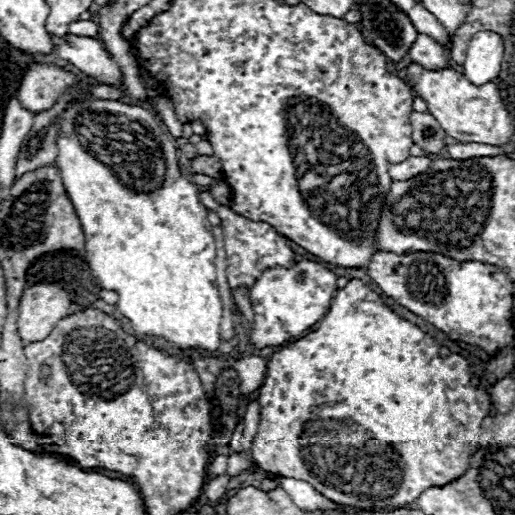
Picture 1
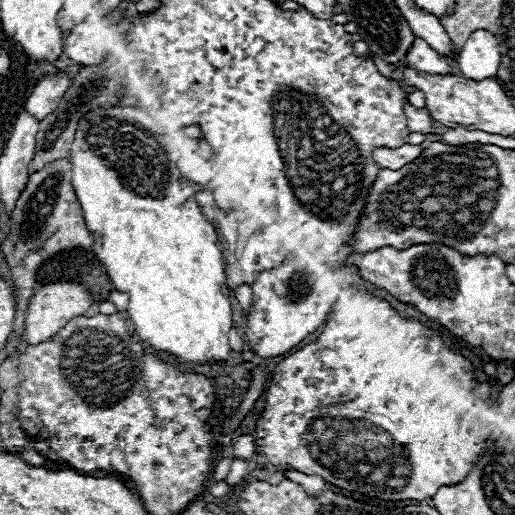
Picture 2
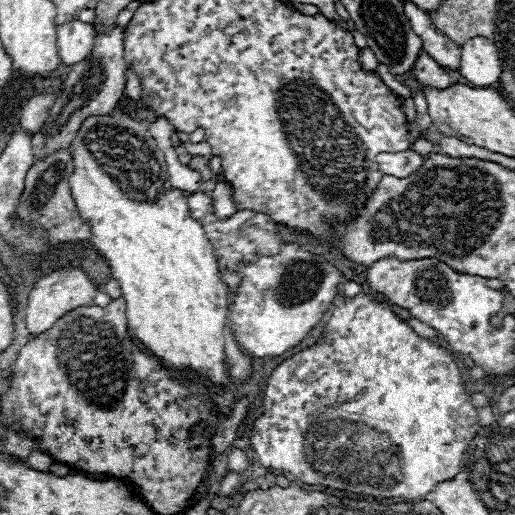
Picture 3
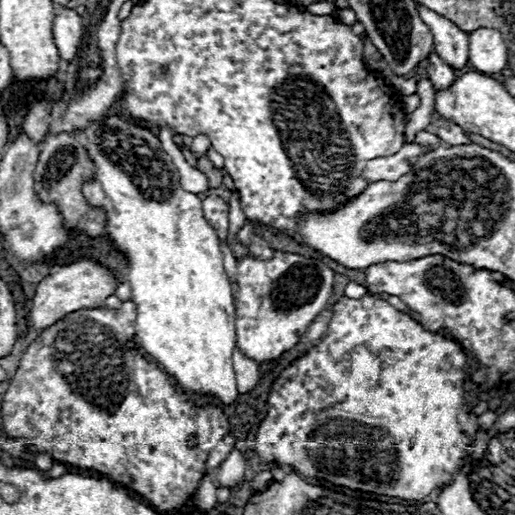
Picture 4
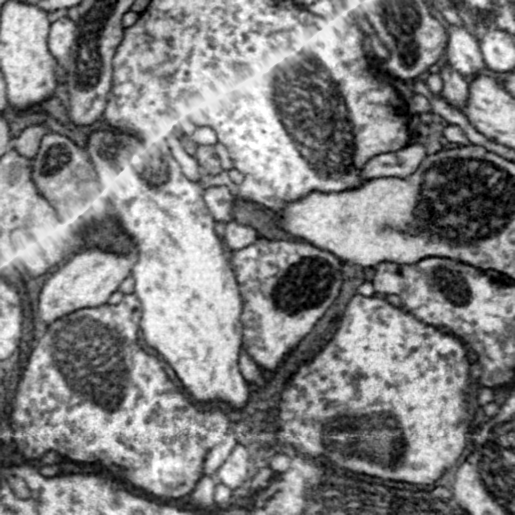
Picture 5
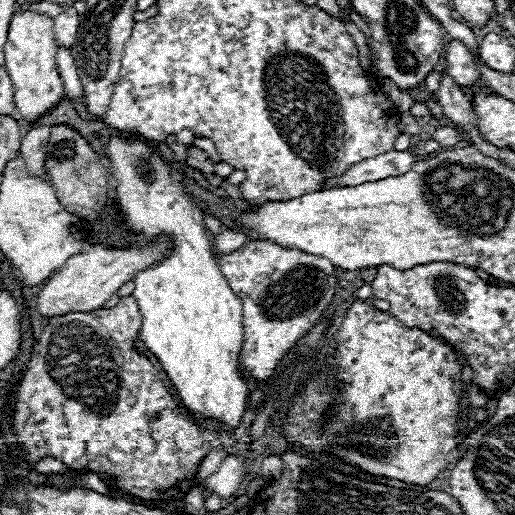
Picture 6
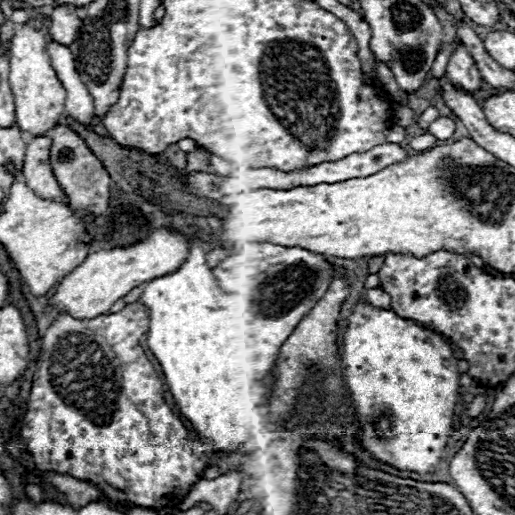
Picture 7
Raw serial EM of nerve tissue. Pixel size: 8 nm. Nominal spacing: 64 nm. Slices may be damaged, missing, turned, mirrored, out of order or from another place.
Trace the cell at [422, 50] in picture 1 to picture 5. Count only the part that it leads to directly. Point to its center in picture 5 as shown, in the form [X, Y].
[455, 86]

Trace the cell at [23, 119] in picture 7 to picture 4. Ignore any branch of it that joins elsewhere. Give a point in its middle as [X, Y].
[25, 15]

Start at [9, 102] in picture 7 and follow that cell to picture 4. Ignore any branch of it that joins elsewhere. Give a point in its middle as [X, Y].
[0, 58]

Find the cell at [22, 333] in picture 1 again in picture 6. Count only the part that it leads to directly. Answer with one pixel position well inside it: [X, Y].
[89, 280]

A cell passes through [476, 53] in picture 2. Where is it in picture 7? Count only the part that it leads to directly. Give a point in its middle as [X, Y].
[507, 50]

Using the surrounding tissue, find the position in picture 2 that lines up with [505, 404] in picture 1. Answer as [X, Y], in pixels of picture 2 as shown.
[507, 404]

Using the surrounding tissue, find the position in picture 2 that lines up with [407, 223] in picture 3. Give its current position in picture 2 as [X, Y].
[402, 214]

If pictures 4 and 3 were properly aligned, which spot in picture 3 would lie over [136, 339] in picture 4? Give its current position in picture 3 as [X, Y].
[131, 333]

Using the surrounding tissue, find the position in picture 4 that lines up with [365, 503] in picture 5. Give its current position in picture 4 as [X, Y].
[358, 512]

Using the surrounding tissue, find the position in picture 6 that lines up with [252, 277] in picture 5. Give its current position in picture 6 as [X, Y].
[246, 281]

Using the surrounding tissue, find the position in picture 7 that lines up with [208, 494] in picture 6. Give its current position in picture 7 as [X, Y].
[209, 501]

